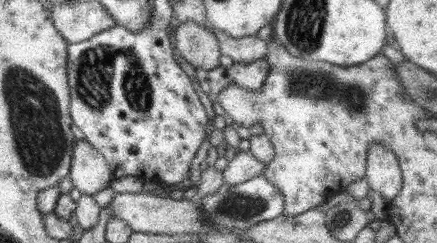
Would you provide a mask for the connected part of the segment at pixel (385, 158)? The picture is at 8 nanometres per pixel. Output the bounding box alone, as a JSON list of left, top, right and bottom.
[364,144,402,202]

